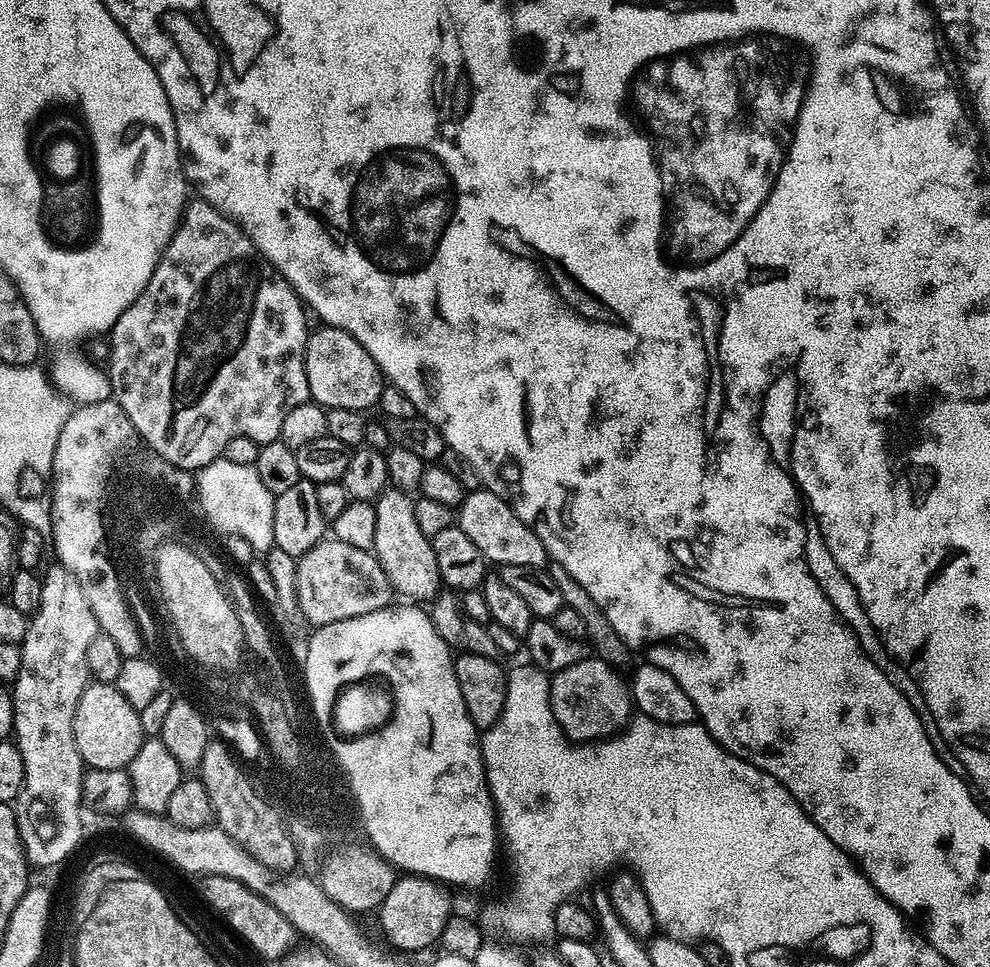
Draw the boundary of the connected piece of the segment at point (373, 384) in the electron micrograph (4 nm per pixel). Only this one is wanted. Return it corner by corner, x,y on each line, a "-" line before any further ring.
313,327
309,331
304,351
309,397
326,410
337,408
367,413
368,408
375,409
379,405
386,381
374,358
370,358
368,351
346,330
319,327

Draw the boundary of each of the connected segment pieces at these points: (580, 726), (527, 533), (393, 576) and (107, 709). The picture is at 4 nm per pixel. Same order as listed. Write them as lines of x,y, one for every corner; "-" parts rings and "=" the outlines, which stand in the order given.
585,658
555,673
548,685
552,713
572,742
601,742
627,729
634,716
629,685
617,669
599,658
=
481,490
465,495
458,509
458,526
466,533
474,546
482,550
482,554
488,560
489,565
499,566
534,566
544,568
549,563
550,557
546,546
534,534
534,530
498,494
=
387,487
375,501
378,514
372,552
376,561
386,570
393,589
405,596
408,602
432,602
441,591
438,562
434,559
431,539
418,527
418,514
413,497
399,488
=
89,683
82,698
78,698
78,710
74,714
74,742
85,765
98,770
127,769
145,739
139,711
122,698
115,683

